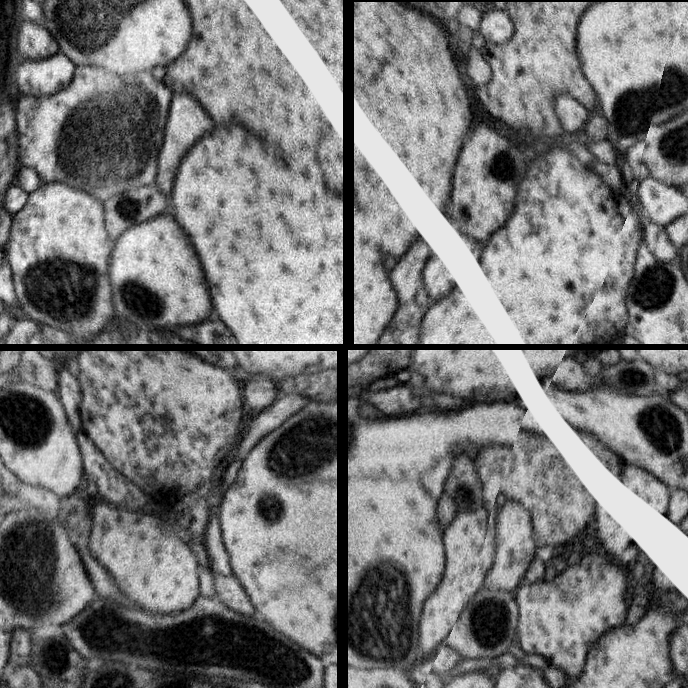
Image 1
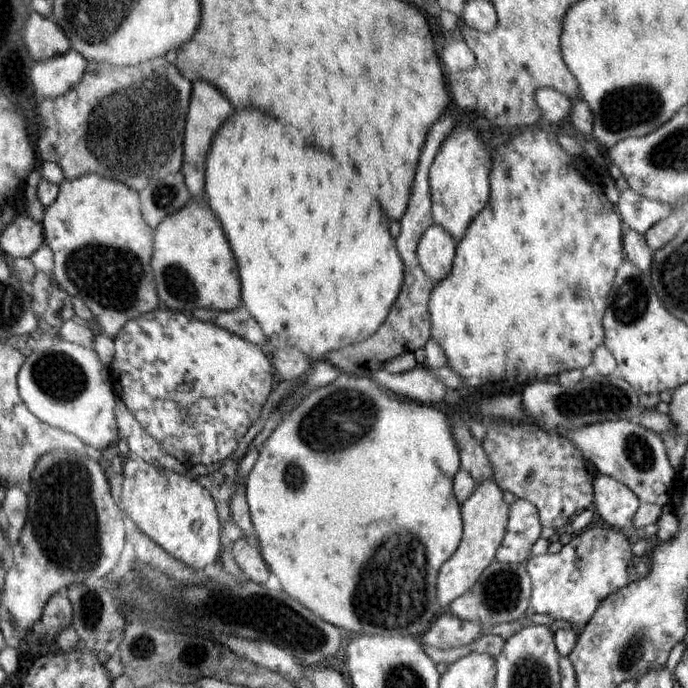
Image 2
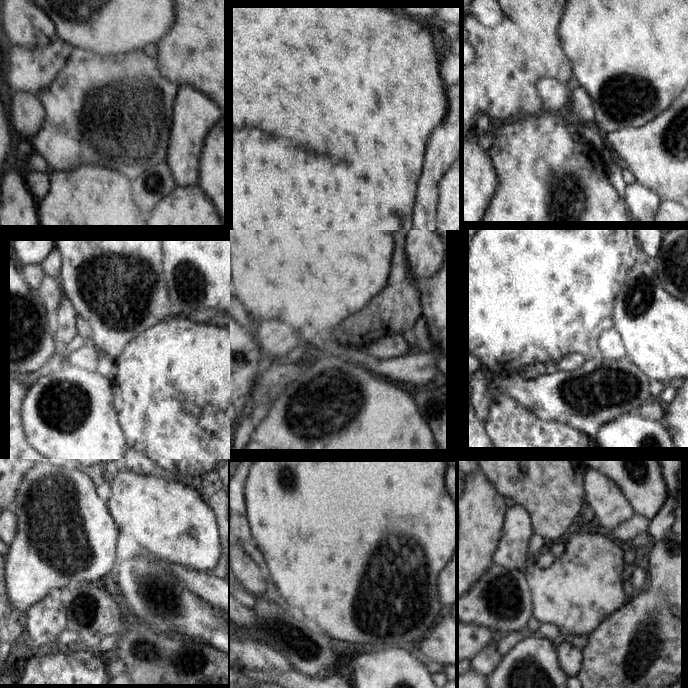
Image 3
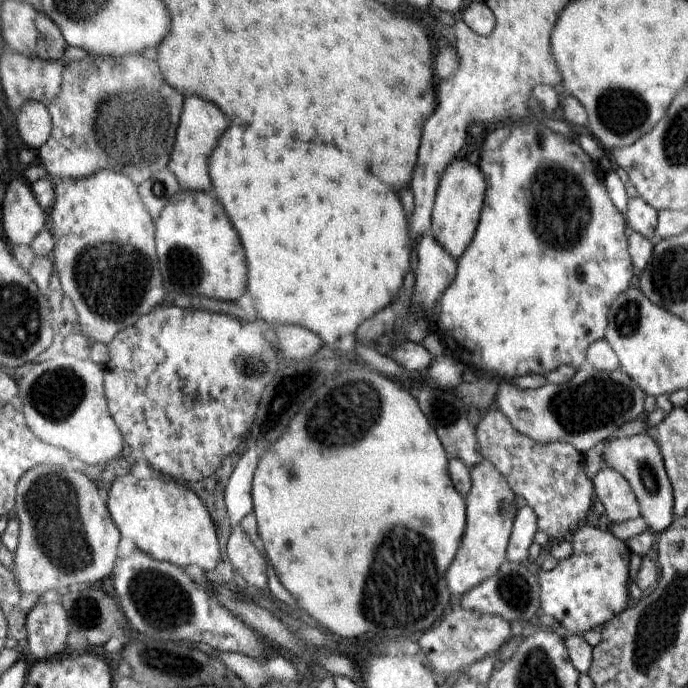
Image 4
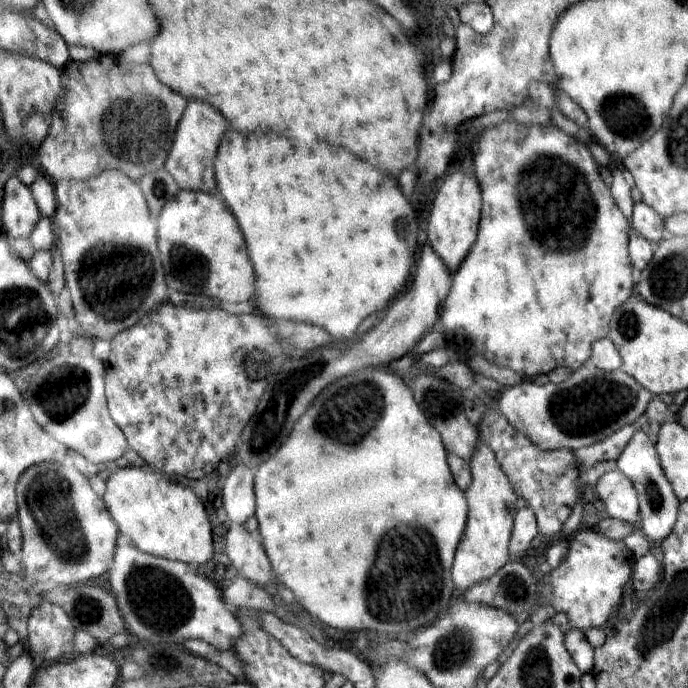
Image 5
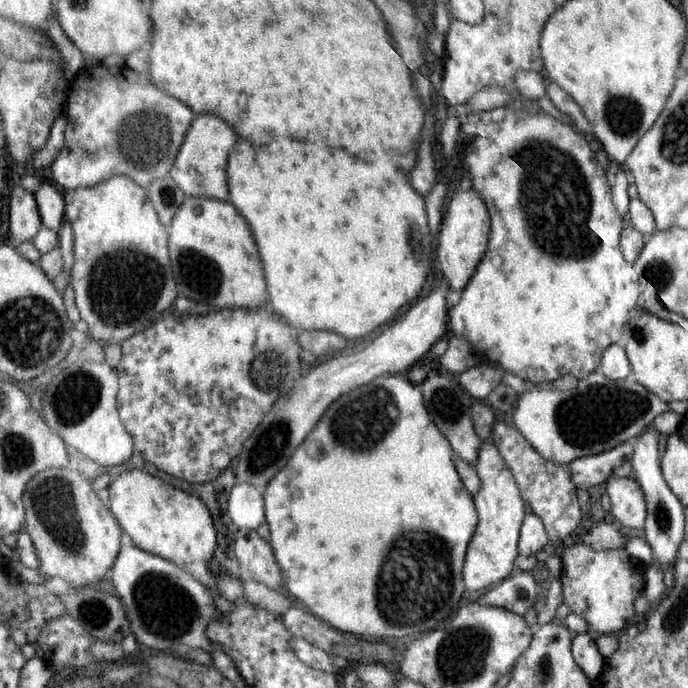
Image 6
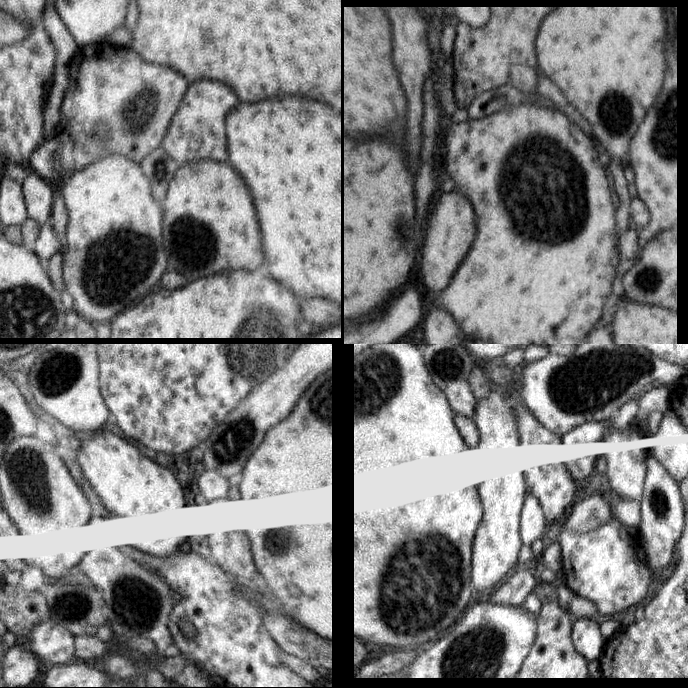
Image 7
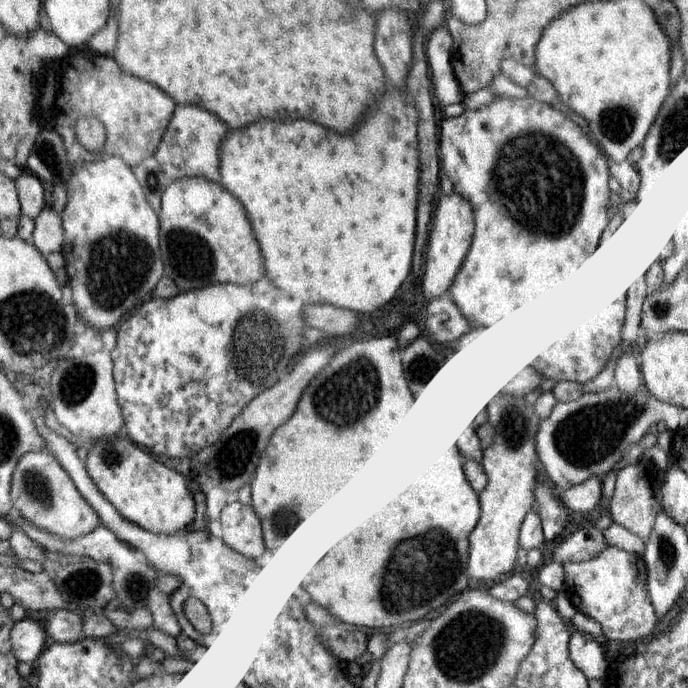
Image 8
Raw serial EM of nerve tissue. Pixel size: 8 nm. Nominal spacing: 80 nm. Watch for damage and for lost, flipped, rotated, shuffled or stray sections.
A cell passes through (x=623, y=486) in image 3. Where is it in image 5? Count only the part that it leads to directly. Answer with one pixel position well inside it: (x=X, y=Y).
(x=659, y=506)

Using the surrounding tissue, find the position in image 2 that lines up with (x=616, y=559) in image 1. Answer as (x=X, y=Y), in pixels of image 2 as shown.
(x=621, y=532)

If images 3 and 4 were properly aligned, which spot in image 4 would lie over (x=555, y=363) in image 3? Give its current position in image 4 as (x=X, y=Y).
(x=546, y=375)

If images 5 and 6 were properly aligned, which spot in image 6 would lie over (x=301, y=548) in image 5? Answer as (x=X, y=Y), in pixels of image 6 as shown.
(x=308, y=556)

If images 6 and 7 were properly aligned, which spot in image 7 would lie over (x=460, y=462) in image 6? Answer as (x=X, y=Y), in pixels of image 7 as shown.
(x=460, y=422)

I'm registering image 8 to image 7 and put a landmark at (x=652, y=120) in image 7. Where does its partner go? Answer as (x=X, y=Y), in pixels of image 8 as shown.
(x=656, y=126)

